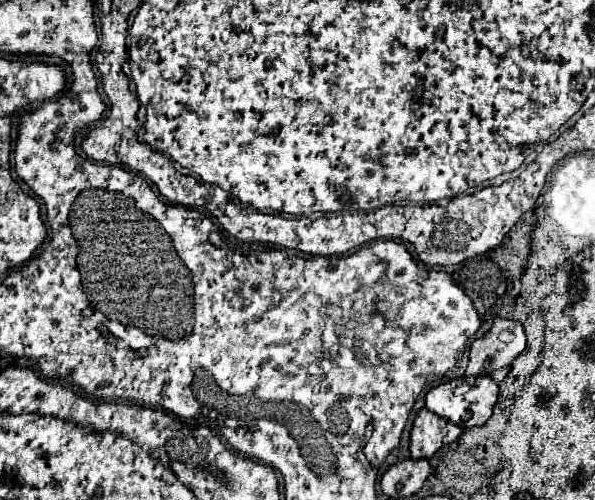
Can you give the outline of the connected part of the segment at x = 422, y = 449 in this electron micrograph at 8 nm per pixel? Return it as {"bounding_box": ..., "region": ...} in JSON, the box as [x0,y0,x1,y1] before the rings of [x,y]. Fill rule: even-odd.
{"bounding_box":[410,408,462,460],"region":[[[422,408],[414,420],[412,440],[410,440],[410,456],[412,460],[432,458],[444,444],[452,444],[462,434],[460,426],[432,414]]]}

